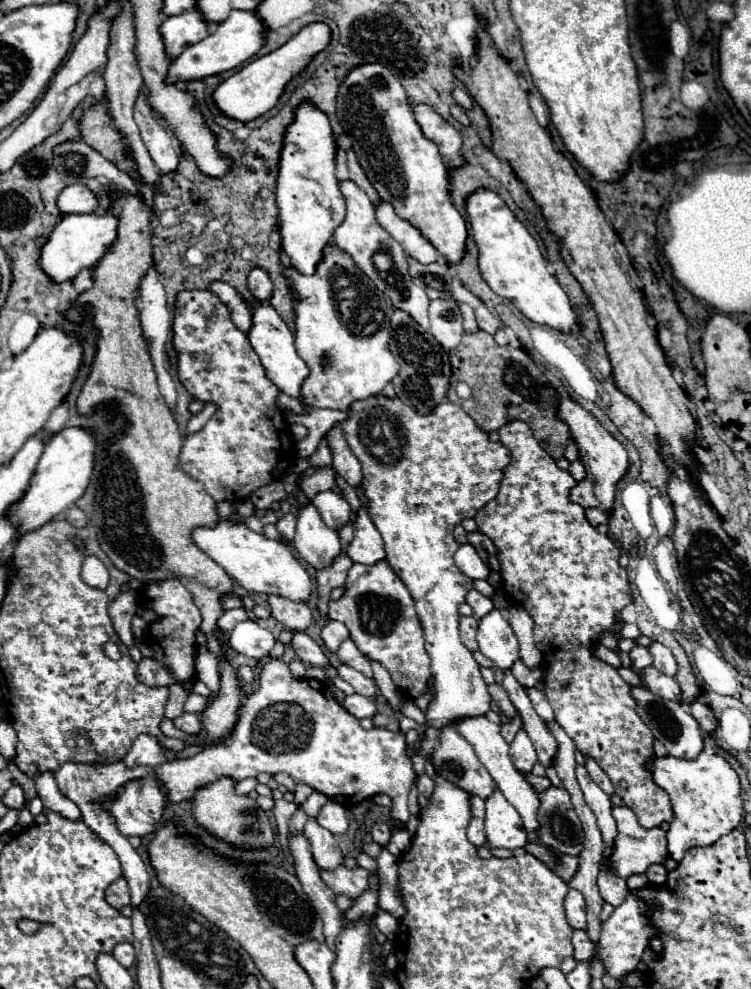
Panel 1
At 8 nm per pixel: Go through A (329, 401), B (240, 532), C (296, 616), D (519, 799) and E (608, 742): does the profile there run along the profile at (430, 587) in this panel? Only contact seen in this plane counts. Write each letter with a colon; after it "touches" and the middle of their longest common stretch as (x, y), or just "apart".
A: touches (363, 399)
B: apart
C: apart
D: touches (469, 717)
E: touches (500, 478)

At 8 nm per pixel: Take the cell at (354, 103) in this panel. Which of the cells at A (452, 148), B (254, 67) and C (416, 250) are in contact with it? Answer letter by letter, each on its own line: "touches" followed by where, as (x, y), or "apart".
A: touches (429, 139)
B: apart
C: touches (413, 226)

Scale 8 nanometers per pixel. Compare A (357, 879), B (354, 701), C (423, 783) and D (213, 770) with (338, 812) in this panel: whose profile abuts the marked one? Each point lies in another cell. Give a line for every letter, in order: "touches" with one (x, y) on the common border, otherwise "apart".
A: apart
B: apart
C: apart
D: touches (338, 803)

